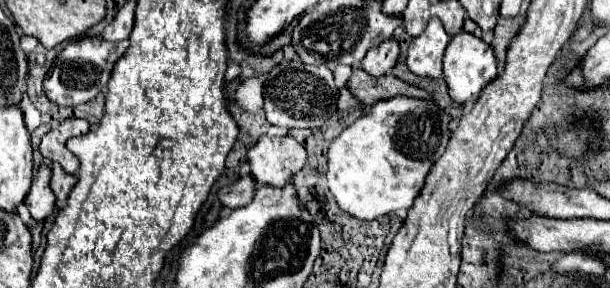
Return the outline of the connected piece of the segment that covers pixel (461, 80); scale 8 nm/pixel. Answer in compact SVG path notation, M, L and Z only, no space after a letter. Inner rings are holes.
M460 32L450 40L450 44L444 52L442 64L444 64L444 80L448 84L448 94L452 100L456 100L460 104L474 102L476 96L482 92L484 84L488 84L488 80L494 80L498 74L494 50L484 40L480 40L474 34L468 34L468 32Z

